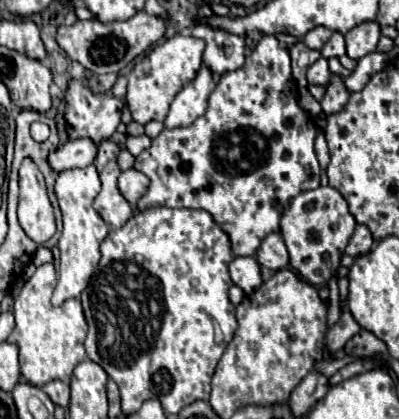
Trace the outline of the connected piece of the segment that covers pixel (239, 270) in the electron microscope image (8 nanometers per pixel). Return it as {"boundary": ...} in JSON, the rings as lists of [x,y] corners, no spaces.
{"boundary":[[[236,257],[230,263],[230,277],[246,295],[248,291],[256,291],[256,287],[262,283],[260,265],[254,257]]]}

